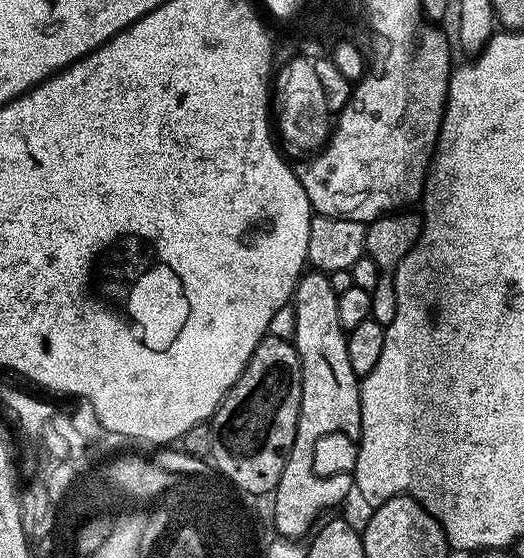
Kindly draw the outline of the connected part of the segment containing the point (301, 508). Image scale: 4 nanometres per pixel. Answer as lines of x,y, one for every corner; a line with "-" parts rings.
308,271
300,276
299,283
295,285
293,297
295,336
293,335
293,343
295,349
299,351
299,361
303,371
303,393
301,394
301,406
299,407
293,446
291,453
287,455
285,470
275,487
276,498
273,501
274,531
283,538
303,538
299,537
303,535
306,537
316,527
315,519
322,512
337,507
355,488
354,471
359,453
359,445
356,441
358,441
361,430
361,406
359,405
361,380
355,375
353,366
349,366
347,332
337,318
338,301
338,295
330,285
329,275
320,271

